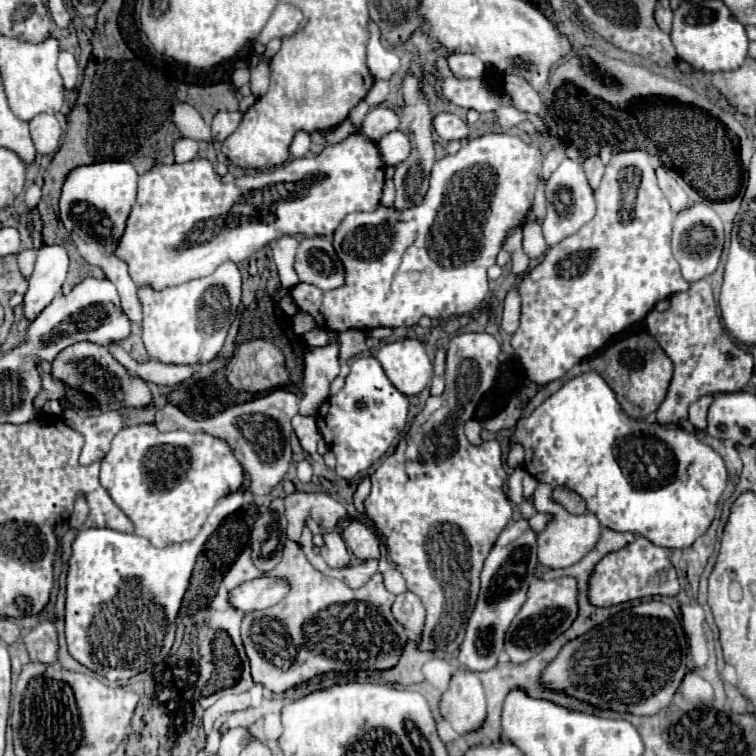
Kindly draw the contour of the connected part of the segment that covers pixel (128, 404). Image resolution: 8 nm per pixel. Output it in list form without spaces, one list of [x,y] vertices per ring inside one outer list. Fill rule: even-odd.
[[[77,342],[67,346],[57,354],[57,358],[51,362],[51,376],[55,380],[61,380],[63,384],[85,392],[91,396],[99,408],[103,410],[125,410],[125,408],[145,408],[153,404],[151,390],[145,380],[131,376],[115,358],[113,354],[99,344],[93,342]]]

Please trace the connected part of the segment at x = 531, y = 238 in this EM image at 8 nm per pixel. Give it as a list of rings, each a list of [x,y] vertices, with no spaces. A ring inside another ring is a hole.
[[[527,222],[523,226],[523,252],[531,260],[537,260],[545,254],[545,250],[547,250],[547,242],[543,238],[541,224],[539,222]]]

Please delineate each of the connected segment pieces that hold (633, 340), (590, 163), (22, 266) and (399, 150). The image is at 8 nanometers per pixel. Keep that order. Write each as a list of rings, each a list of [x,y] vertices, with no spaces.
[[[647,332],[631,334],[627,338],[621,338],[589,358],[589,370],[599,372],[605,382],[611,386],[611,390],[617,396],[617,402],[621,404],[623,412],[633,420],[645,420],[651,412],[659,408],[663,402],[671,376],[673,376],[673,364],[669,356],[661,350],[661,346],[651,338]]]
[[[599,156],[587,158],[587,160],[583,162],[583,168],[585,168],[585,174],[587,174],[587,180],[589,180],[591,188],[597,190],[597,188],[599,188],[599,182],[601,182],[601,178],[603,178],[603,172],[605,172],[605,166],[603,166],[601,158],[599,158]]]
[[[35,248],[21,250],[21,252],[17,254],[17,258],[19,258],[19,270],[21,270],[21,274],[23,274],[25,278],[29,278],[31,272],[33,272],[33,264],[35,264],[35,258],[37,258],[37,250],[35,250]]]
[[[391,132],[391,134],[385,134],[381,140],[379,140],[379,150],[383,154],[383,160],[387,166],[397,166],[399,162],[403,162],[409,152],[411,152],[411,140],[407,138],[407,134],[403,132]]]

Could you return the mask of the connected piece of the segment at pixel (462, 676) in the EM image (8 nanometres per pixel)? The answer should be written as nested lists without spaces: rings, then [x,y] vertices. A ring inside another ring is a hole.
[[[459,670],[439,704],[443,718],[463,736],[483,726],[487,708],[481,680],[471,670]]]

